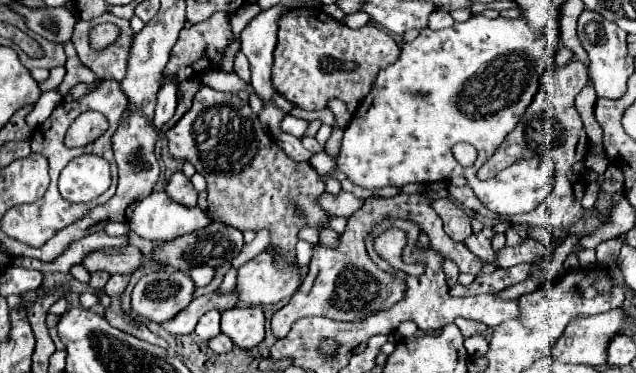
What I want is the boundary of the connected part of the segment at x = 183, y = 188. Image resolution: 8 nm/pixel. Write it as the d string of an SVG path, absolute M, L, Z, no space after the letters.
M182 171L172 173L172 177L166 181L164 189L166 189L166 193L174 201L178 201L178 203L182 203L186 207L194 207L194 203L196 203L196 189L192 187L190 179Z

